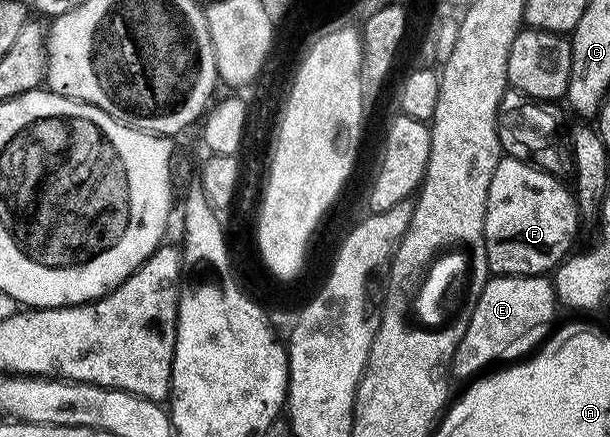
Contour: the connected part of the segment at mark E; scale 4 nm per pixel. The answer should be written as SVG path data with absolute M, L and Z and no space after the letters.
M498 274L490 277L489 283L479 294L475 312L471 312L467 332L463 332L461 342L455 348L452 377L472 379L480 375L484 366L503 357L520 338L525 338L532 330L547 325L556 316L557 310L559 311L557 293L548 277L539 274Z

